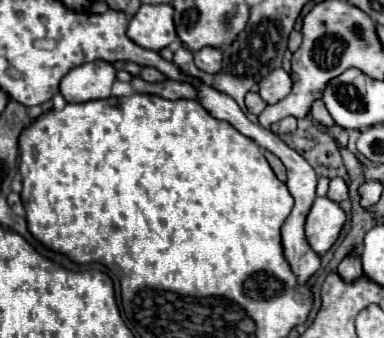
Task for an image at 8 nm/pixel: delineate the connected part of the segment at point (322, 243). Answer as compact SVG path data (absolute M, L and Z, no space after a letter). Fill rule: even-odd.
M326 196L316 198L306 218L306 240L310 248L318 256L324 256L330 250L330 246L336 242L344 222L346 214L336 202L330 202Z

